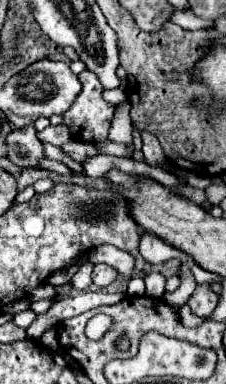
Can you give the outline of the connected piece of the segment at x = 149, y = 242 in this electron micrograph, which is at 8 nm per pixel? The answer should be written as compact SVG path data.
M140 228L140 246L138 246L138 252L142 254L142 258L150 264L160 264L160 262L166 262L170 258L178 258L182 260L184 264L192 264L192 258L188 258L186 254L182 254L180 250L168 246L166 242L162 242L158 236L154 234L148 234Z

